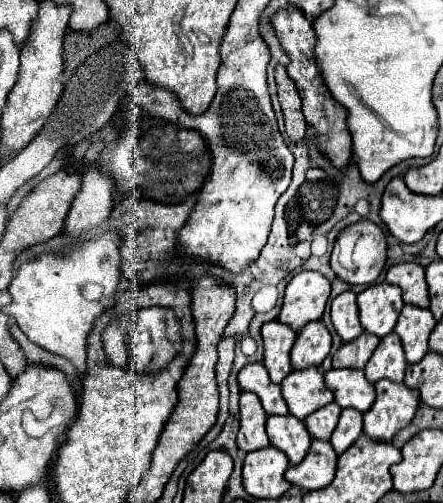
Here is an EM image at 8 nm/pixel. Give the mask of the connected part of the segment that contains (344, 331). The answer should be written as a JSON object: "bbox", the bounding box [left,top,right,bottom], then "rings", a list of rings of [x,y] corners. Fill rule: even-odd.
{"bbox":[331,291,363,343],"rings":[[[345,291],[333,299],[331,321],[333,321],[333,327],[335,327],[335,331],[343,343],[349,343],[363,333],[353,291]]]}

